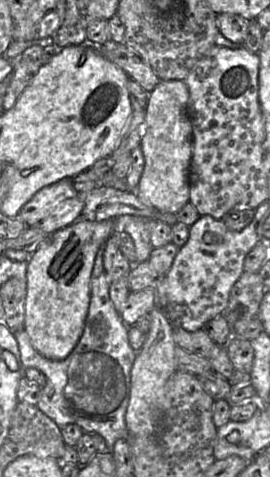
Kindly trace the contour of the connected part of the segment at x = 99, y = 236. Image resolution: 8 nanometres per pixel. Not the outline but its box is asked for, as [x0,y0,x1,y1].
[25,219,114,360]

